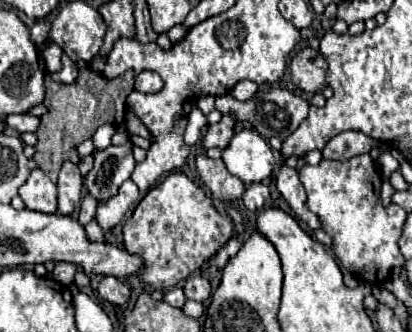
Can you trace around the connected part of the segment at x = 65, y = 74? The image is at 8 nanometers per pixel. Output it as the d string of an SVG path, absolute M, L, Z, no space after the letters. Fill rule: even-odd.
M63 56L61 62L63 62L63 68L61 68L59 72L51 74L51 78L57 80L57 82L63 82L63 84L73 84L75 78L77 78L77 74L79 74L75 62L73 62L69 56Z

